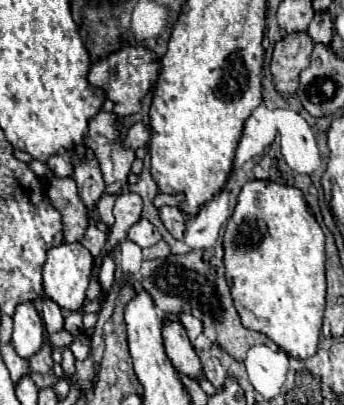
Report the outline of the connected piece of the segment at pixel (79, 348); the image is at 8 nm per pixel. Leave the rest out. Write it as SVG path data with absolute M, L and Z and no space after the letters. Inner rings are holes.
M79 333L69 347L71 347L71 351L73 351L73 355L75 355L77 361L85 361L89 357L89 353L91 353L91 341L83 333Z

